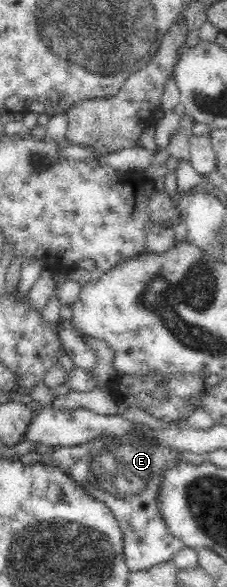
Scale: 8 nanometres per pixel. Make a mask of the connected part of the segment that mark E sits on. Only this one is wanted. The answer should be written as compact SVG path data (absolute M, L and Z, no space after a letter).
M133 432L115 438L105 435L79 445L54 446L47 455L48 465L59 468L77 487L112 511L122 533L122 552L127 567L130 571L139 571L169 561L183 549L183 542L171 533L161 514L159 491L168 470L188 463L181 456L185 452L161 446Z

